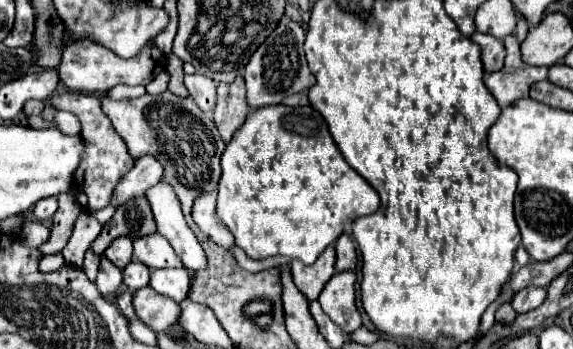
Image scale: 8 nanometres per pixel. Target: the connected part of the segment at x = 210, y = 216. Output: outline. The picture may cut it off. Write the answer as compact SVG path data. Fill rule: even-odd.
M205 191L203 195L199 195L195 199L191 217L197 223L197 227L205 235L209 235L217 245L221 245L225 249L231 249L235 245L233 243L233 235L231 235L231 231L227 231L223 221L217 217L215 205L217 205L217 193L215 191L209 191L209 193Z

